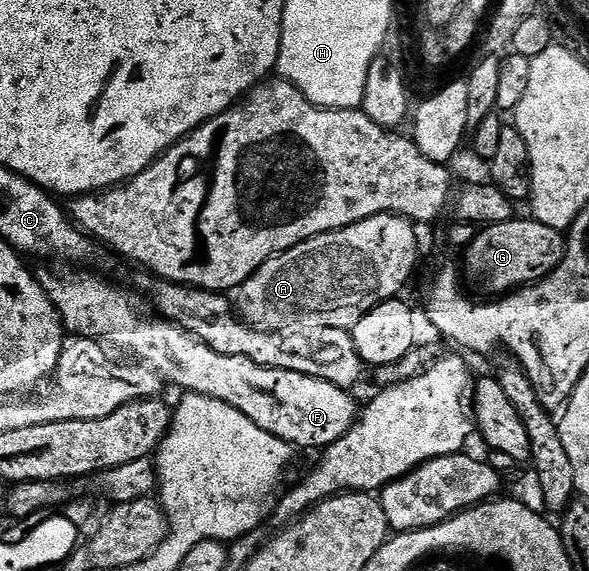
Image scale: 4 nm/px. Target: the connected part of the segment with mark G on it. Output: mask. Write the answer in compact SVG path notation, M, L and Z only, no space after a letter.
M515 216L504 224L487 226L475 233L464 250L466 274L490 296L505 296L524 286L541 282L566 258L566 240L561 230L553 230L529 217Z

